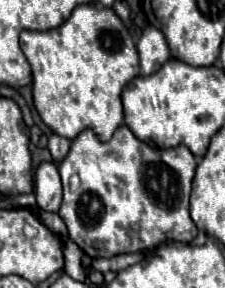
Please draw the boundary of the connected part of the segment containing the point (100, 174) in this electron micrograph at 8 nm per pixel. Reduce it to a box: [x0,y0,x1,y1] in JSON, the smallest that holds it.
[59,126,197,258]

